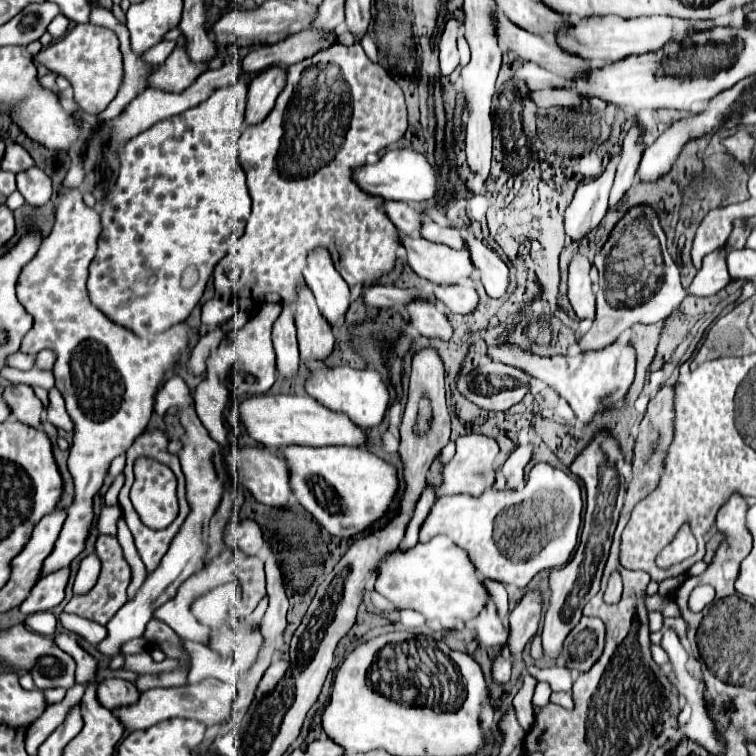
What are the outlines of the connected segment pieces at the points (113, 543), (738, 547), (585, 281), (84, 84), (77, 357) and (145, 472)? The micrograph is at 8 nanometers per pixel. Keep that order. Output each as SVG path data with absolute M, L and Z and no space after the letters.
M99 535L97 537L97 555L101 559L101 571L95 583L95 587L85 593L85 595L73 595L73 599L65 605L65 613L73 613L73 615L79 615L79 617L85 617L85 619L91 619L95 623L107 623L127 601L127 593L125 593L125 587L129 585L129 579L131 579L131 569L127 565L127 561L123 559L123 551L121 551L121 545L117 541L117 537L109 537L109 535Z
M733 493L733 495L727 499L727 505L723 505L723 507L719 509L719 513L717 513L717 529L719 529L721 533L725 533L727 541L717 549L711 565L707 567L707 571L705 571L703 575L685 579L685 583L675 591L675 601L677 601L677 605L681 607L683 619L689 623L689 633L691 633L691 625L693 625L693 633L695 633L695 629L699 629L699 619L695 619L695 613L689 609L689 603L687 603L687 601L689 601L689 593L691 593L697 585L701 585L701 583L713 585L715 591L717 591L717 597L729 597L731 593L737 593L737 591L735 591L735 581L737 581L737 577L739 577L739 565L741 565L741 561L749 555L751 545L753 545L751 531L747 529L747 509L749 509L749 505L747 505L747 501L745 501L745 497L743 497L741 493Z
M575 251L569 263L569 301L579 319L589 319L595 315L595 293L589 269L591 261Z
M75 25L65 37L53 41L49 47L41 49L33 57L33 61L45 65L47 69L67 77L75 91L75 103L91 115L99 115L107 109L107 105L117 97L121 85L123 85L123 55L119 51L119 39L117 35L99 25Z
M69 189L61 195L55 217L53 231L43 241L35 259L25 265L17 283L17 297L35 321L31 331L23 337L21 351L37 355L41 349L53 349L57 353L53 367L55 387L61 391L67 413L75 425L69 455L75 501L67 511L55 549L47 555L47 561L43 561L39 577L53 573L53 569L69 567L83 551L93 519L93 495L101 489L111 461L125 453L145 431L153 415L161 381L175 369L191 341L191 327L187 321L155 337L139 337L139 333L131 333L131 329L123 329L111 323L105 313L99 313L99 309L91 305L85 287L87 269L99 243L99 231L103 231L99 213L83 203L79 189Z
M139 457L135 461L135 483L131 487L131 501L141 521L151 529L165 529L177 517L177 479L159 461Z

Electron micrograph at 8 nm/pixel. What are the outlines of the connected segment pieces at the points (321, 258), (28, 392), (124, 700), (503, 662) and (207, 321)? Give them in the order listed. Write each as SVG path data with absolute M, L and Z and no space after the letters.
M315 249L309 253L303 277L307 287L313 291L317 307L327 323L331 327L337 327L351 305L351 293L349 285L335 271L333 261L325 249Z
M29 385L5 387L3 397L9 403L11 413L17 421L27 423L27 425L37 427L37 429L41 427L41 417L43 417L45 407L43 407L41 399L33 393L33 389Z
M105 679L99 683L97 699L103 707L113 711L117 707L135 705L139 699L139 689L125 679Z
M503 655L495 659L493 663L493 679L497 683L507 683L509 681L509 675L511 675L511 661L505 659Z
M213 297L211 301L207 301L203 305L203 315L201 321L205 327L217 327L227 323L233 317L233 309L231 305L227 305L221 297Z

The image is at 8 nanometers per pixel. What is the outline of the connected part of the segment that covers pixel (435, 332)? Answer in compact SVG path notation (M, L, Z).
M413 301L407 305L411 325L423 335L423 337L437 337L441 341L451 341L453 327L449 319L437 311L437 307L429 301Z

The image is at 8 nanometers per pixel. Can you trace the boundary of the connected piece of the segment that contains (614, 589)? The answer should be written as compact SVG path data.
M615 571L611 574L607 591L604 593L604 601L609 604L617 603L622 594L623 584L619 572Z

